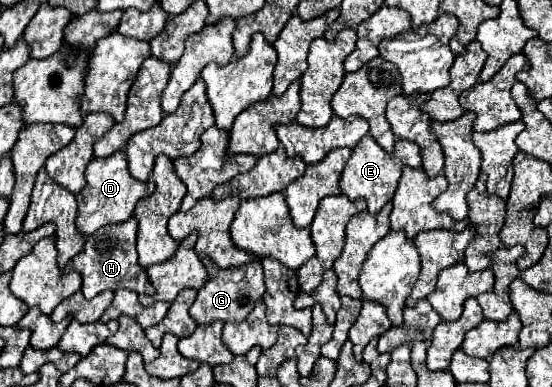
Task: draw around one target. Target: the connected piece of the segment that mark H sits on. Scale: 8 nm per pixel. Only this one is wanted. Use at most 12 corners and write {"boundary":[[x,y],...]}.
{"boundary":[[137,221],[105,227],[61,271],[83,277],[85,299],[105,289],[153,295],[137,263]]}

